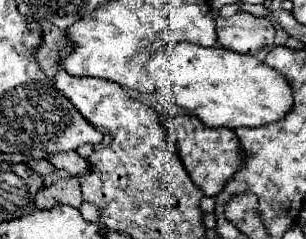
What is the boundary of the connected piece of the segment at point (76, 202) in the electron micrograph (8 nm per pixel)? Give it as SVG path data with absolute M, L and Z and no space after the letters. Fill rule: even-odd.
M73 176L65 180L57 180L57 184L39 190L35 196L35 204L39 210L49 210L59 204L69 204L73 208L79 208L81 202L83 202L81 186L79 180Z

